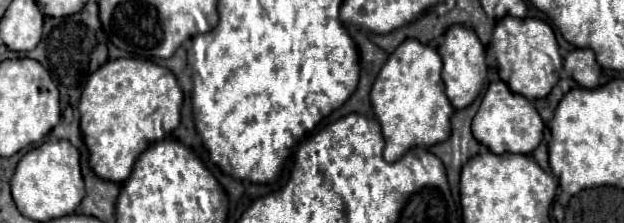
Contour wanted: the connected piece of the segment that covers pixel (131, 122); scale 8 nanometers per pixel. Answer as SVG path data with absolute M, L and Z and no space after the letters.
M106 61L80 95L80 131L90 151L90 167L100 179L122 183L128 179L138 155L154 141L164 139L180 123L182 89L174 73L150 61Z

